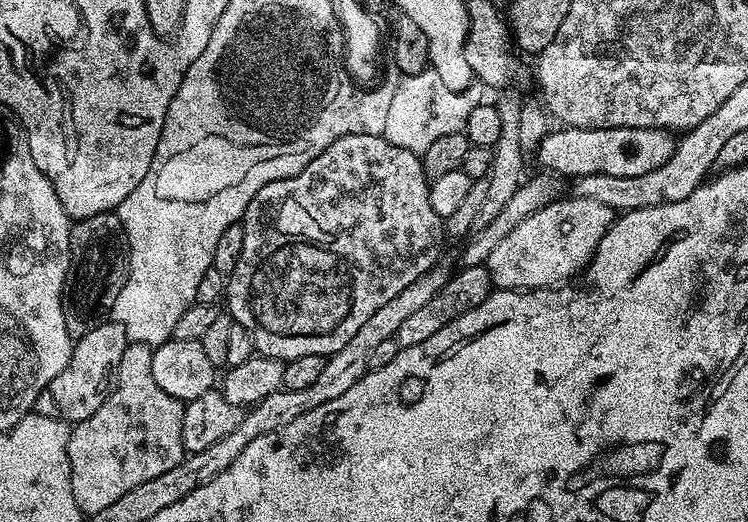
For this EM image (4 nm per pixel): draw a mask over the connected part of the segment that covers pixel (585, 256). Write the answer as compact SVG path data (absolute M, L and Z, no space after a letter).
M573 195L572 200L557 198L542 210L530 214L526 222L518 222L507 238L488 256L486 265L492 283L500 290L535 290L563 285L572 275L587 268L608 227L614 219L614 209L585 196Z

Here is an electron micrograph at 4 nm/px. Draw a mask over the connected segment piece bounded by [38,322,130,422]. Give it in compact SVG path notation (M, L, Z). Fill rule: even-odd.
M101 322L96 328L89 330L82 339L75 341L68 364L48 384L46 389L48 404L41 403L39 405L39 415L49 416L55 420L63 420L65 422L79 422L90 418L94 414L94 410L98 410L98 406L102 406L102 402L107 398L110 389L113 387L116 367L119 366L122 354L128 349L129 343L128 336L124 333L124 327L115 322Z

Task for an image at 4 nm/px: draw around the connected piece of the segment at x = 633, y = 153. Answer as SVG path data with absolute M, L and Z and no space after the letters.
M560 126L560 129L549 131L547 136L541 142L540 147L534 153L535 159L540 159L540 164L545 173L555 174L561 178L579 178L582 176L613 176L614 178L638 178L638 174L650 174L650 170L658 170L660 166L665 164L676 150L678 143L677 137L669 129L666 128L574 128L571 126Z

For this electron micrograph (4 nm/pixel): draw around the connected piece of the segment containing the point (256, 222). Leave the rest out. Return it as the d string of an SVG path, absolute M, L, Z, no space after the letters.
M346 134L330 142L330 146L326 146L326 150L322 150L322 154L318 154L318 158L311 160L298 174L262 186L262 190L254 194L250 206L244 211L242 223L242 254L238 258L238 266L234 266L231 276L226 280L226 308L228 304L227 311L236 322L248 320L253 316L257 320L254 332L280 336L280 340L286 338L286 342L274 342L276 348L272 350L272 355L280 354L280 360L285 362L296 360L296 354L314 354L327 358L342 350L342 346L346 346L346 342L350 342L350 338L354 338L359 328L378 310L382 310L386 302L398 298L398 294L402 294L402 290L406 290L410 282L422 278L422 274L437 267L439 260L436 259L440 256L440 247L443 246L444 240L446 241L445 221L430 202L430 182L424 173L423 159L415 152L404 150L402 146L394 146L394 142L390 142L383 134Z

